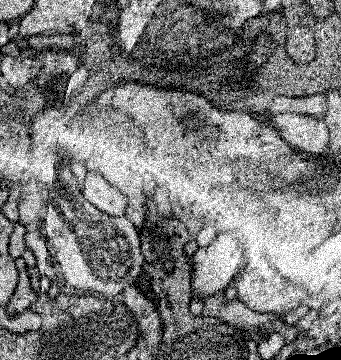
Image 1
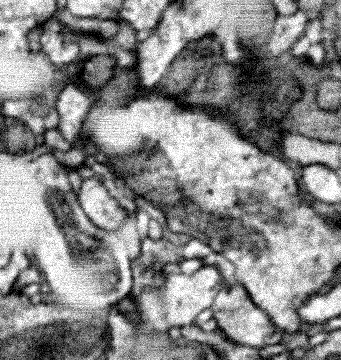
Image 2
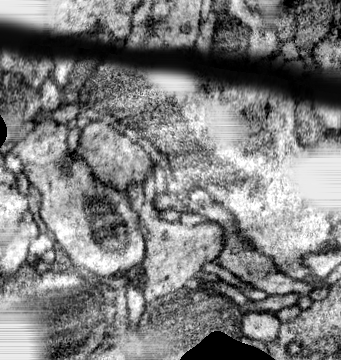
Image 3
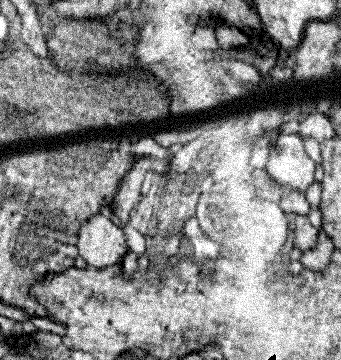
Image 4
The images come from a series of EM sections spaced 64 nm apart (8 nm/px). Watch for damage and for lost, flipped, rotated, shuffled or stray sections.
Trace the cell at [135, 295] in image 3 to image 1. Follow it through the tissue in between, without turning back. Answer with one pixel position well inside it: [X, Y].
[141, 359]

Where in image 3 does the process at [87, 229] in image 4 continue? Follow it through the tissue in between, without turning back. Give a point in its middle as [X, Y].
[176, 254]

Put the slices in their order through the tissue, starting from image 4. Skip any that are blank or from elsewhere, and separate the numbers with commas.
4, 1, 2, 3

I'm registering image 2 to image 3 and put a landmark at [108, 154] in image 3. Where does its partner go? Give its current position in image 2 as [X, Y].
[100, 208]

